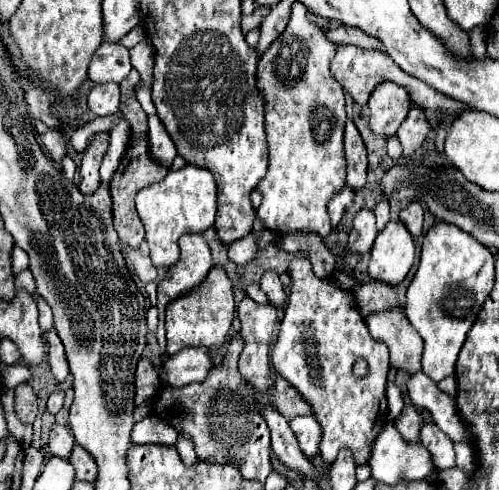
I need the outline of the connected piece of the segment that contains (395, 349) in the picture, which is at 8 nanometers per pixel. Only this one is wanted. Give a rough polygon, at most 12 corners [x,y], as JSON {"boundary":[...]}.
{"boundary":[[401,306],[367,318],[391,366],[421,370],[423,340]]}

